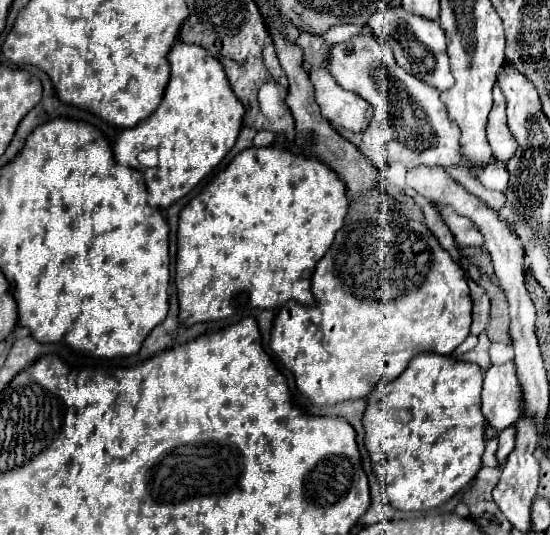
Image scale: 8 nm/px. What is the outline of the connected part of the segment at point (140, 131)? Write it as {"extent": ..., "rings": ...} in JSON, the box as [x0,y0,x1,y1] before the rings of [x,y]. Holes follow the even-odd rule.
{"extent":[112,41,244,209],"rings":[[[176,41],[168,59],[172,67],[170,83],[156,113],[136,127],[124,129],[112,145],[114,159],[120,165],[144,173],[148,199],[162,209],[188,195],[190,189],[208,177],[208,173],[228,155],[238,139],[244,117],[244,105],[236,99],[236,93],[224,75],[224,67],[220,67],[220,61],[208,55],[204,47]],[[146,149],[158,151],[158,165],[152,169],[142,167],[136,159],[138,153]]]}

